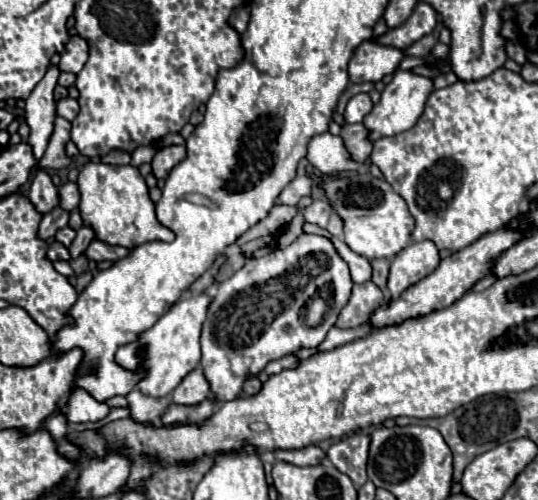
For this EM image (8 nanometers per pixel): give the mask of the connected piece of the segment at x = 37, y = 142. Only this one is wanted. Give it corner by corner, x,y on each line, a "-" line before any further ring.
50,64
44,78
36,84
32,94
26,100
26,124
30,126
30,138
28,144
34,150
34,156
40,160
42,152
46,150
46,144
50,140
50,132
54,128
56,118
56,102
52,98
54,86
58,82
58,66

